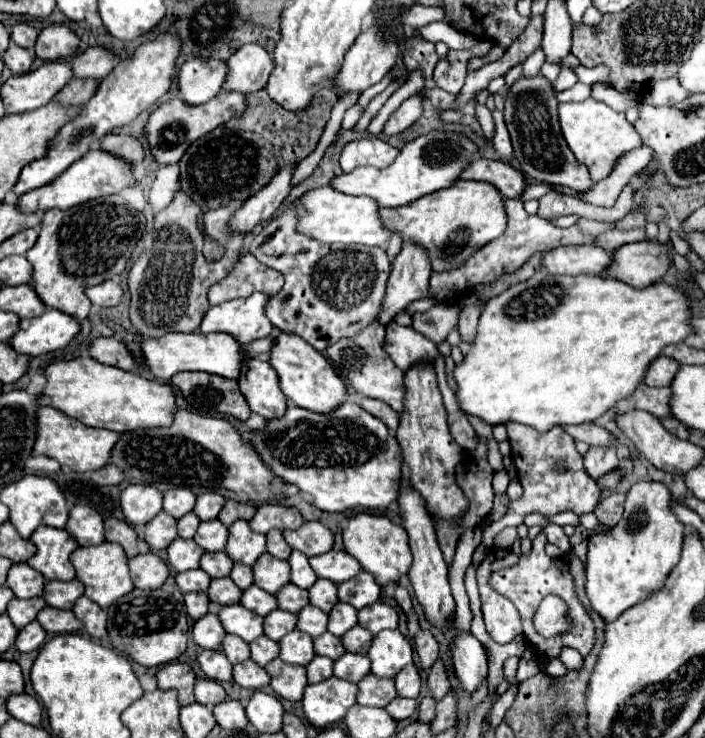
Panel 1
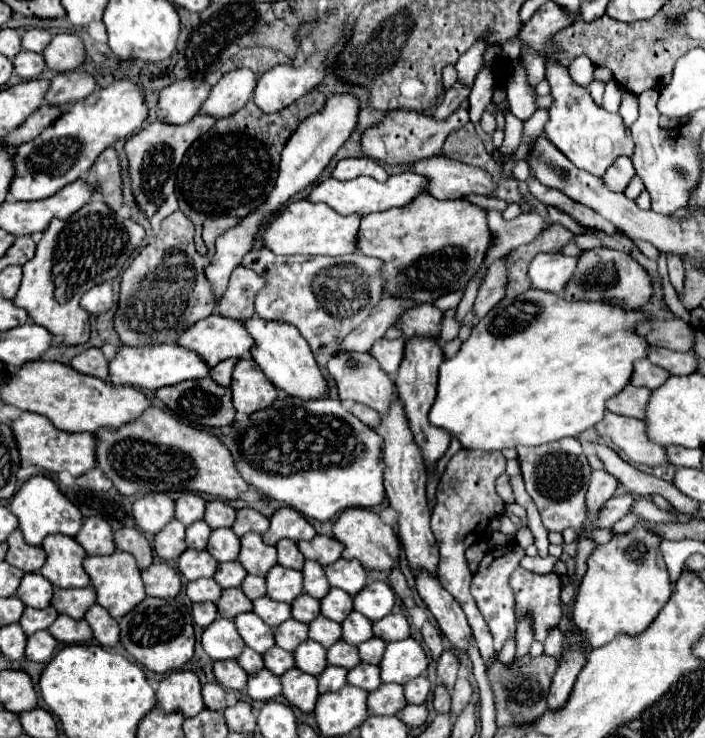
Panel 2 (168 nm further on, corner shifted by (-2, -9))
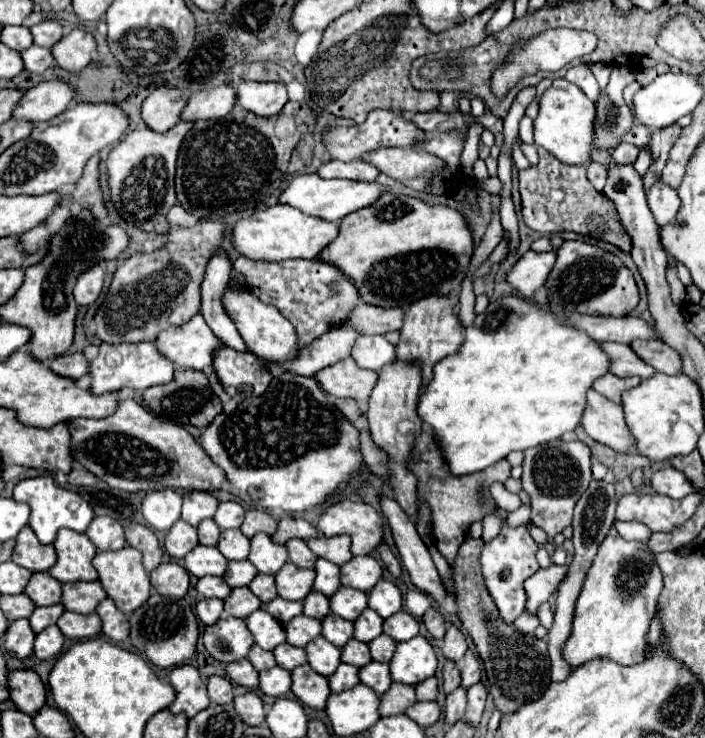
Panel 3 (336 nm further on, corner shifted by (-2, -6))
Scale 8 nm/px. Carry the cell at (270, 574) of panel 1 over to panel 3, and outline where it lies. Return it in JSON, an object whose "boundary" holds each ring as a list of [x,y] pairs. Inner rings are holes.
{"boundary":[[[286,562],[276,574],[276,590],[280,598],[286,600],[304,600],[312,590],[316,572],[308,568],[298,568],[292,562]]]}

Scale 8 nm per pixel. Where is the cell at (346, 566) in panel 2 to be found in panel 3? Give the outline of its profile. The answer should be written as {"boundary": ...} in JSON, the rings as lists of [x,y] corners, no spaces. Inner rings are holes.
{"boundary":[[[354,556],[348,564],[342,564],[340,566],[340,582],[342,586],[348,586],[348,588],[356,588],[356,590],[372,590],[372,586],[382,578],[382,566],[380,562],[374,558],[374,556]]]}

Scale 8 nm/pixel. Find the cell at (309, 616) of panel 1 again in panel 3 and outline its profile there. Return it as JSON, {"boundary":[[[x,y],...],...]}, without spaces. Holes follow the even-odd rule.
{"boundary":[[[328,614],[322,620],[322,636],[338,648],[342,648],[352,638],[352,632],[354,632],[354,624],[336,614]]]}

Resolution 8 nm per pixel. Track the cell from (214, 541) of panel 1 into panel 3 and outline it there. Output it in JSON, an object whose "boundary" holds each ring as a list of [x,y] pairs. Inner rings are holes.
{"boundary":[[[224,530],[218,548],[226,560],[244,560],[250,552],[250,540],[240,530]]]}

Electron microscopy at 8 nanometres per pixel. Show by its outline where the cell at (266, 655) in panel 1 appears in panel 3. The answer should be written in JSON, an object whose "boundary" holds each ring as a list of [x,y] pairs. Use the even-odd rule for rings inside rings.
{"boundary":[[[280,644],[274,648],[274,658],[276,658],[276,664],[282,668],[282,666],[300,666],[306,662],[306,650],[304,648],[296,648],[296,646],[290,646],[290,644]]]}

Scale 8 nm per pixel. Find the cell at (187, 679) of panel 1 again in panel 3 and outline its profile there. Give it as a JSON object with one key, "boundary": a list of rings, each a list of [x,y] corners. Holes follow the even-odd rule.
{"boundary":[[[190,664],[176,666],[168,674],[168,682],[176,692],[176,698],[170,704],[172,714],[184,712],[188,718],[192,718],[200,710],[208,708],[210,700],[206,696],[206,684],[194,666],[190,666]]]}

